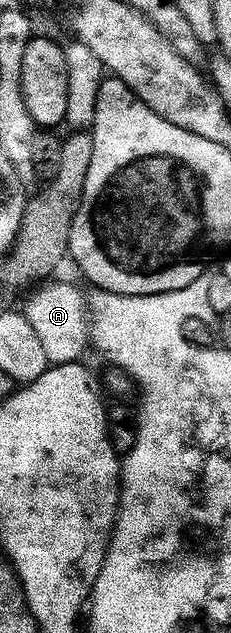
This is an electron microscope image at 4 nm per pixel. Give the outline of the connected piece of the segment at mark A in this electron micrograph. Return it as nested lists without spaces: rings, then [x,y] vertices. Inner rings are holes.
[[[55,281],[42,284],[30,294],[25,315],[45,347],[45,355],[51,365],[64,365],[82,358],[83,348],[89,345],[89,309],[85,304],[85,293],[67,281]],[[51,284],[52,285],[47,285]],[[36,292],[36,293],[35,293]],[[35,293],[35,294],[34,294]]]

